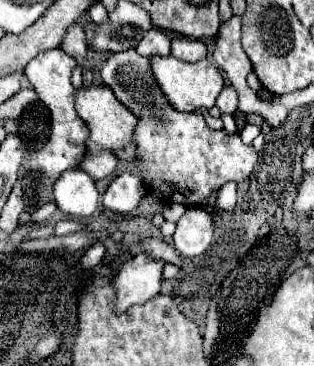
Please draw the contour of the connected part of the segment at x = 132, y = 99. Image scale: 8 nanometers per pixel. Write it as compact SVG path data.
M135 49L113 53L101 69L101 79L139 117L133 141L137 145L137 159L141 161L141 177L151 189L161 189L167 183L173 191L191 191L195 199L181 199L181 203L191 207L201 205L211 191L227 181L241 183L251 175L259 159L253 145L245 145L239 135L229 135L223 129L209 129L201 113L173 111L149 71L149 59L137 55Z

